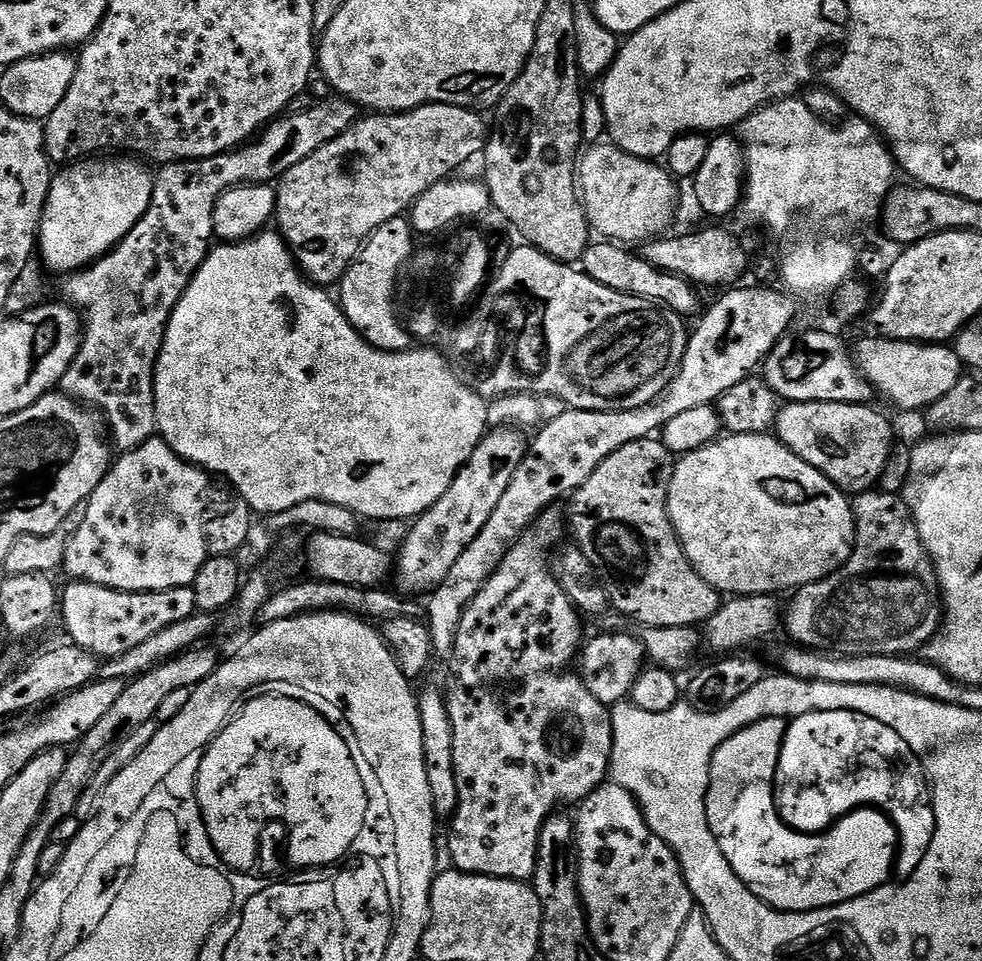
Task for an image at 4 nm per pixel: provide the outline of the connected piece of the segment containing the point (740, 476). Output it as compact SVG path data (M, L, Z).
M724 434L683 453L677 460L668 480L668 497L662 500L666 520L680 539L687 567L717 593L768 594L776 590L772 588L795 589L819 581L824 567L835 561L843 534L850 528L849 501L844 501L837 485L814 466L802 462L775 435Z

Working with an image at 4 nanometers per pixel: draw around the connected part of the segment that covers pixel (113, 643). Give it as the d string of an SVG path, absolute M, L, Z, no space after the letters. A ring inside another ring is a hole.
M71 581L68 584L62 592L60 602L62 622L69 634L67 637L71 643L84 649L85 653L93 657L96 655L108 658L119 653L125 645L135 641L145 631L143 628L151 620L166 615L172 608L173 593L168 590L119 592L113 588L90 584L87 581Z

